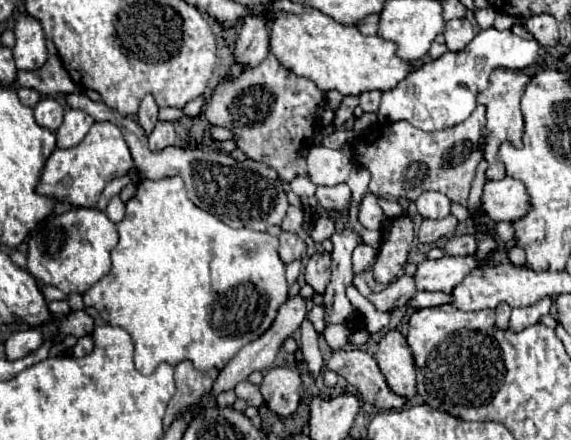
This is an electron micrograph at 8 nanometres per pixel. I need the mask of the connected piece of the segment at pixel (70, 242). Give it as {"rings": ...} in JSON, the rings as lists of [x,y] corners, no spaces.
{"rings":[[[72,209],[46,219],[28,239],[28,273],[42,285],[70,293],[84,293],[110,273],[110,251],[118,243],[116,225],[96,209]]]}

